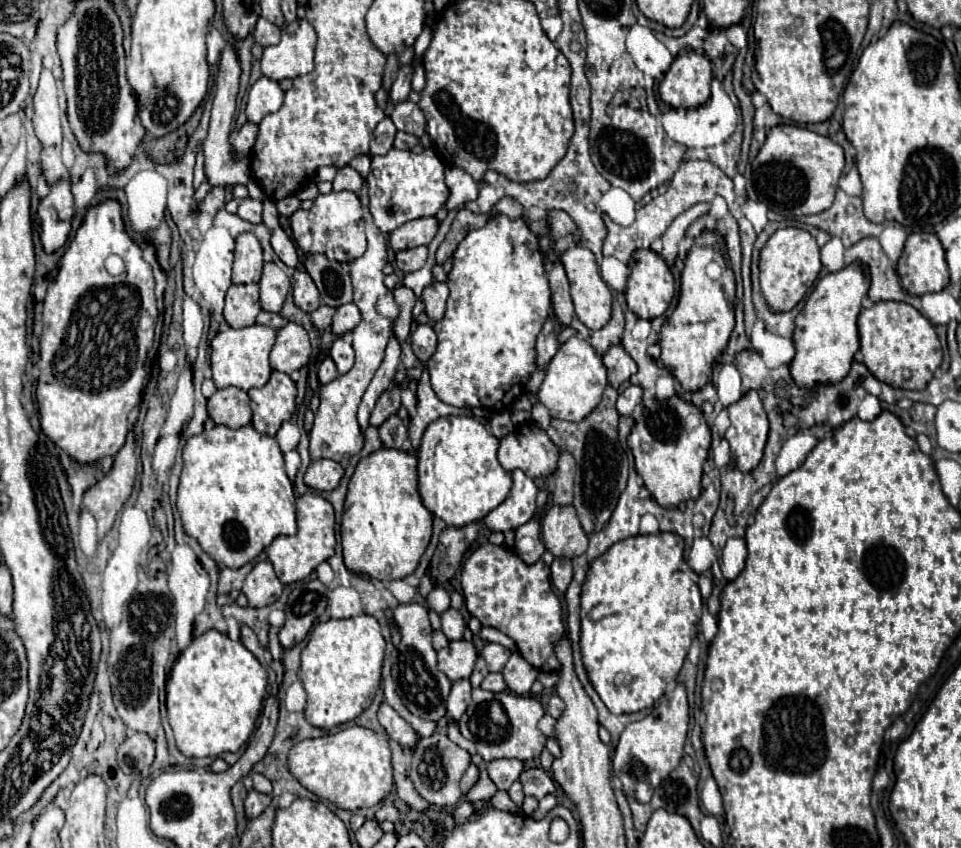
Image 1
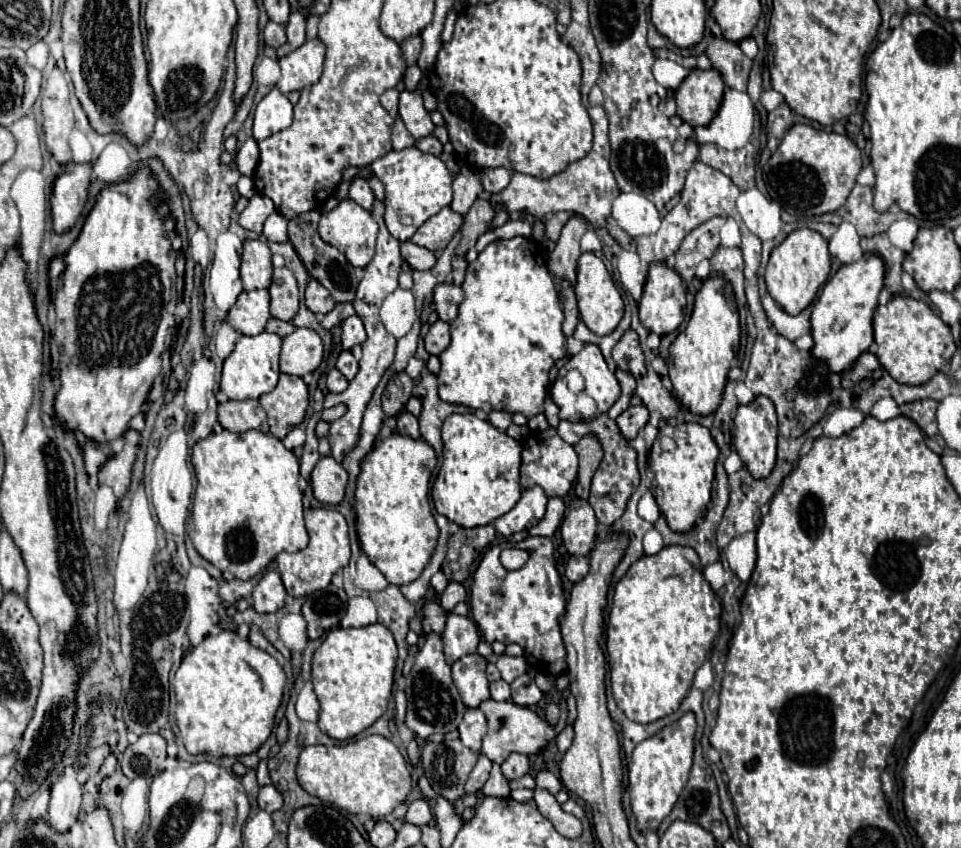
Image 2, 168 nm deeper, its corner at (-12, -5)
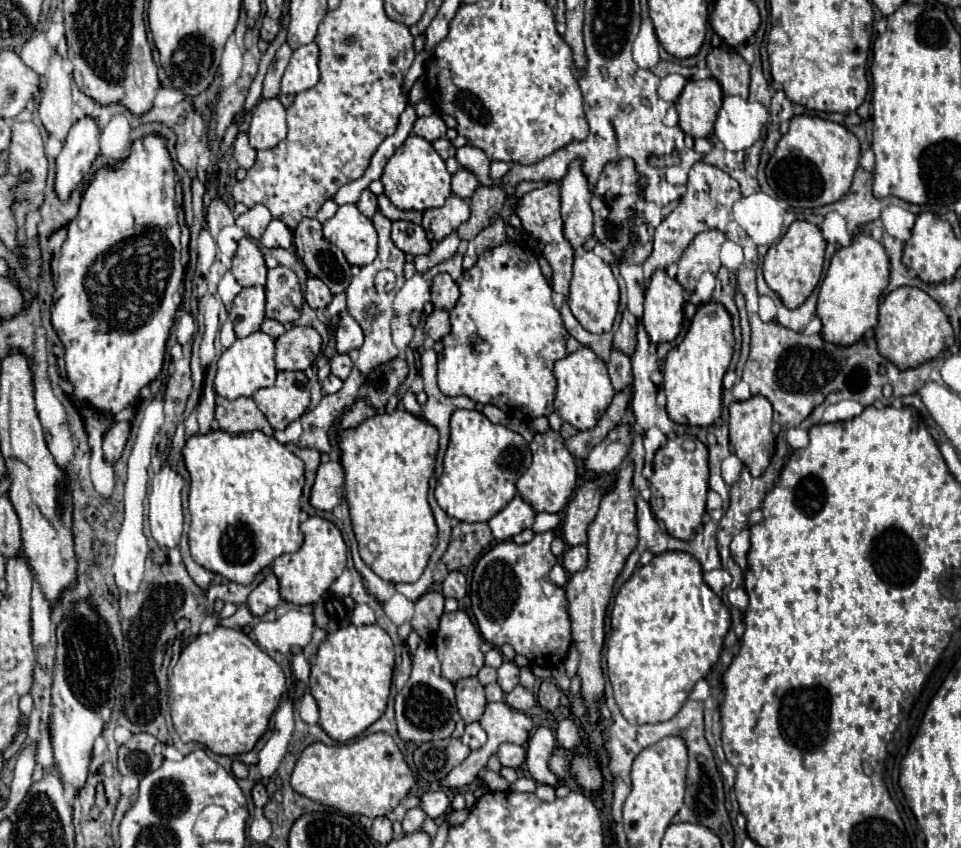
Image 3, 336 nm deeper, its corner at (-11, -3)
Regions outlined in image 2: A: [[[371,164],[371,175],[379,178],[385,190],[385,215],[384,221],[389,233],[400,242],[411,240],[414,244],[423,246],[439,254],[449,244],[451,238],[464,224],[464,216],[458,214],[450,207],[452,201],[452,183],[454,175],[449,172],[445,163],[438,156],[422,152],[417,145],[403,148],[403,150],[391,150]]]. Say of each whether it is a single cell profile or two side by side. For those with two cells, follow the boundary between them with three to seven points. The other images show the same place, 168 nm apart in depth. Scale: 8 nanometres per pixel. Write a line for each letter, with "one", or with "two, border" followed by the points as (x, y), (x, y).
A: two, border (449, 206), (445, 205), (429, 217), (412, 234), (410, 239)

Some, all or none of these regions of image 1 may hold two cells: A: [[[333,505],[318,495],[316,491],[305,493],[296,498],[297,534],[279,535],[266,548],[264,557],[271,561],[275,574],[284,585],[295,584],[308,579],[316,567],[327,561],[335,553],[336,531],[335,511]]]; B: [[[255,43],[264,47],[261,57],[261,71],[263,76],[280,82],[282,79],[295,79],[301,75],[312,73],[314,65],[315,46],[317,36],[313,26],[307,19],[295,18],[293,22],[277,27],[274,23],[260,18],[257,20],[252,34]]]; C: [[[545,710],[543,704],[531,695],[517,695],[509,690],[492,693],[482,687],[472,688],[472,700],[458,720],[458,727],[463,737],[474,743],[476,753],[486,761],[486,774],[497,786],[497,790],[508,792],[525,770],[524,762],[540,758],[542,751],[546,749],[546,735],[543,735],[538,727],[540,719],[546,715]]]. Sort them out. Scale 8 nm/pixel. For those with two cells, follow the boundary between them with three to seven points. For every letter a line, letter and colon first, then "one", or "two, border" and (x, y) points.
A: one
B: two, border (280, 28), (277, 43), (264, 48)
C: two, border (486, 762), (494, 758), (504, 757), (516, 758), (523, 762)

